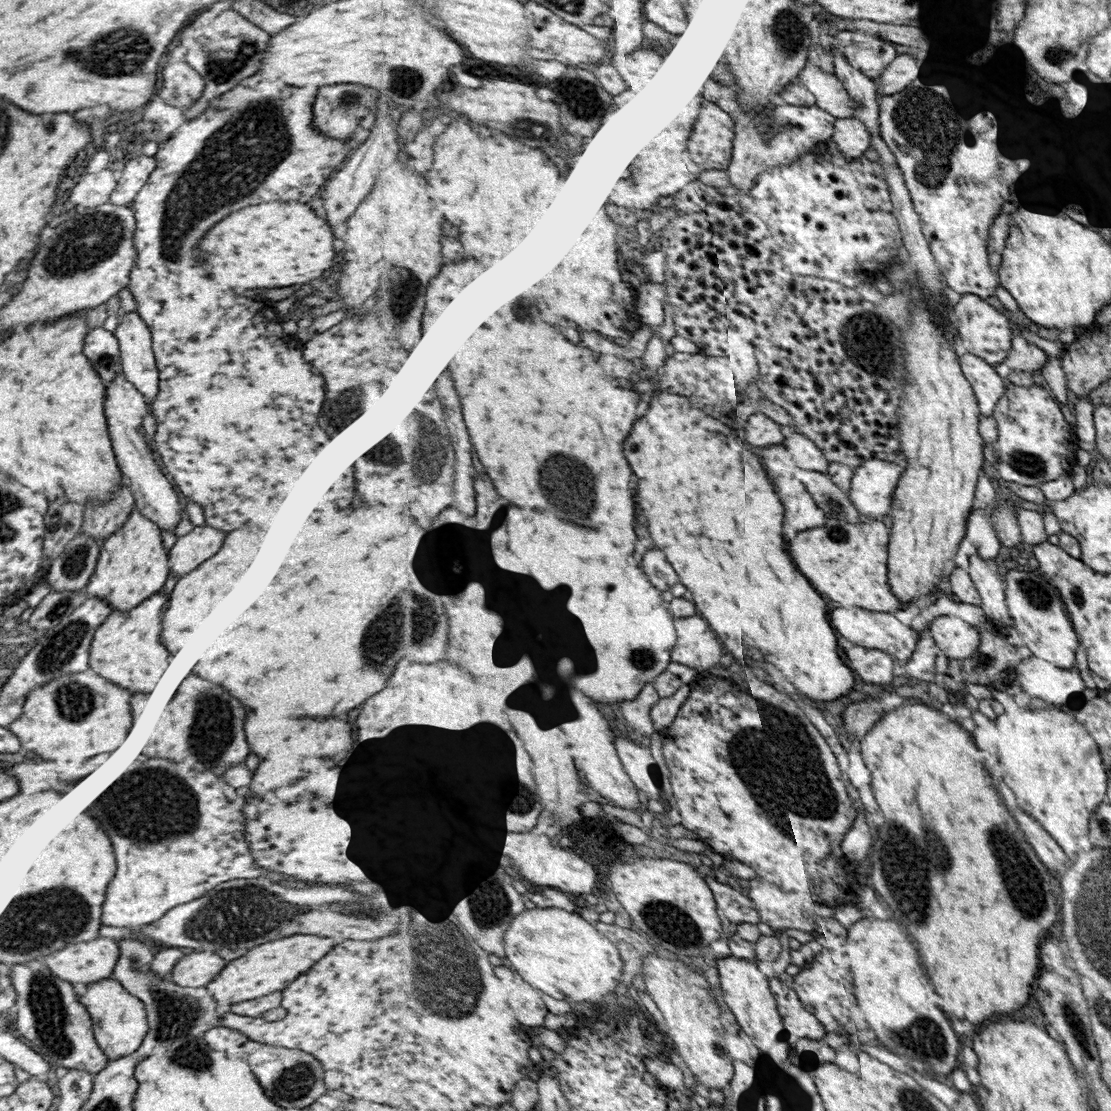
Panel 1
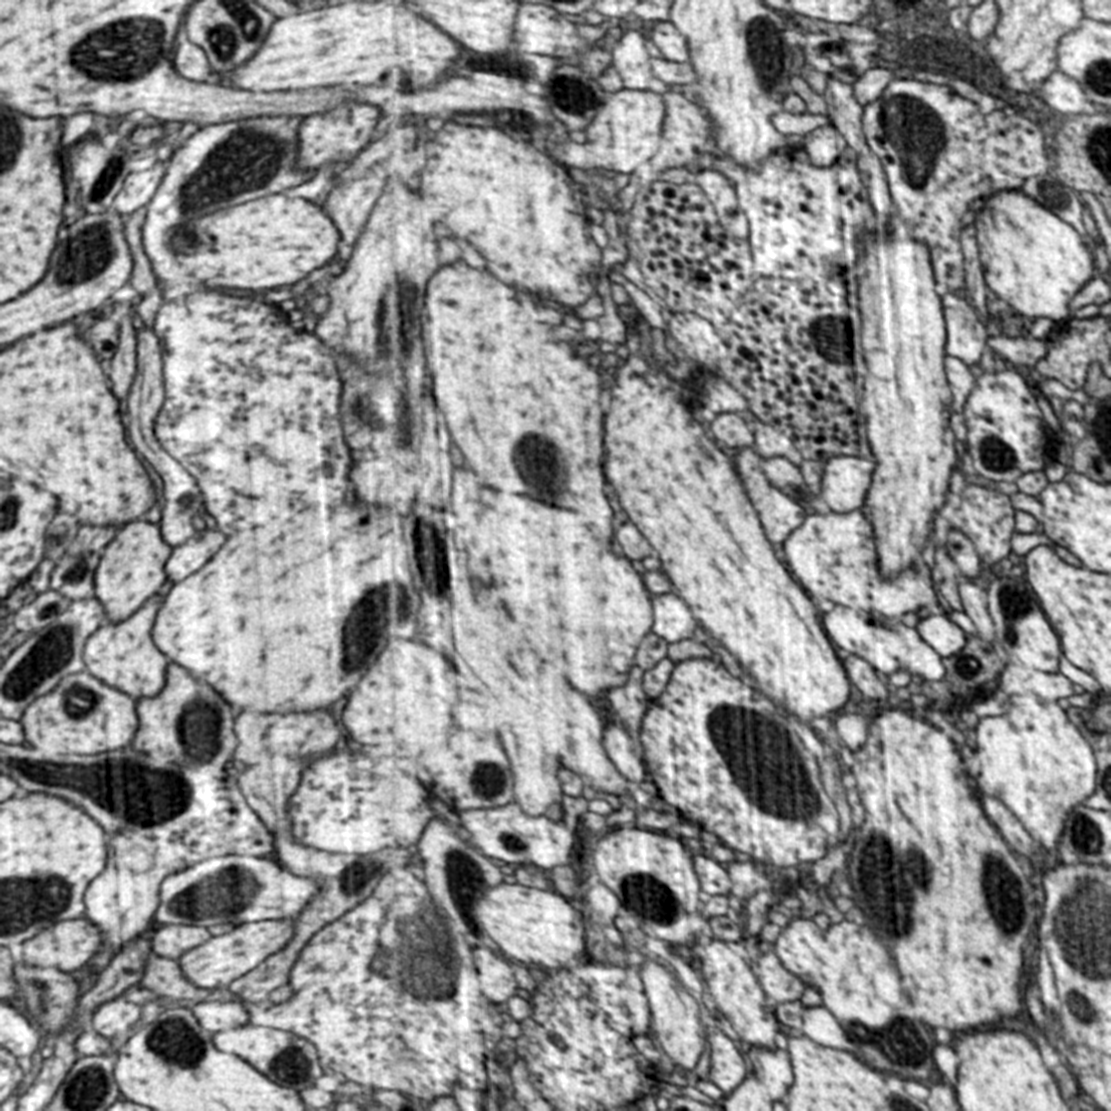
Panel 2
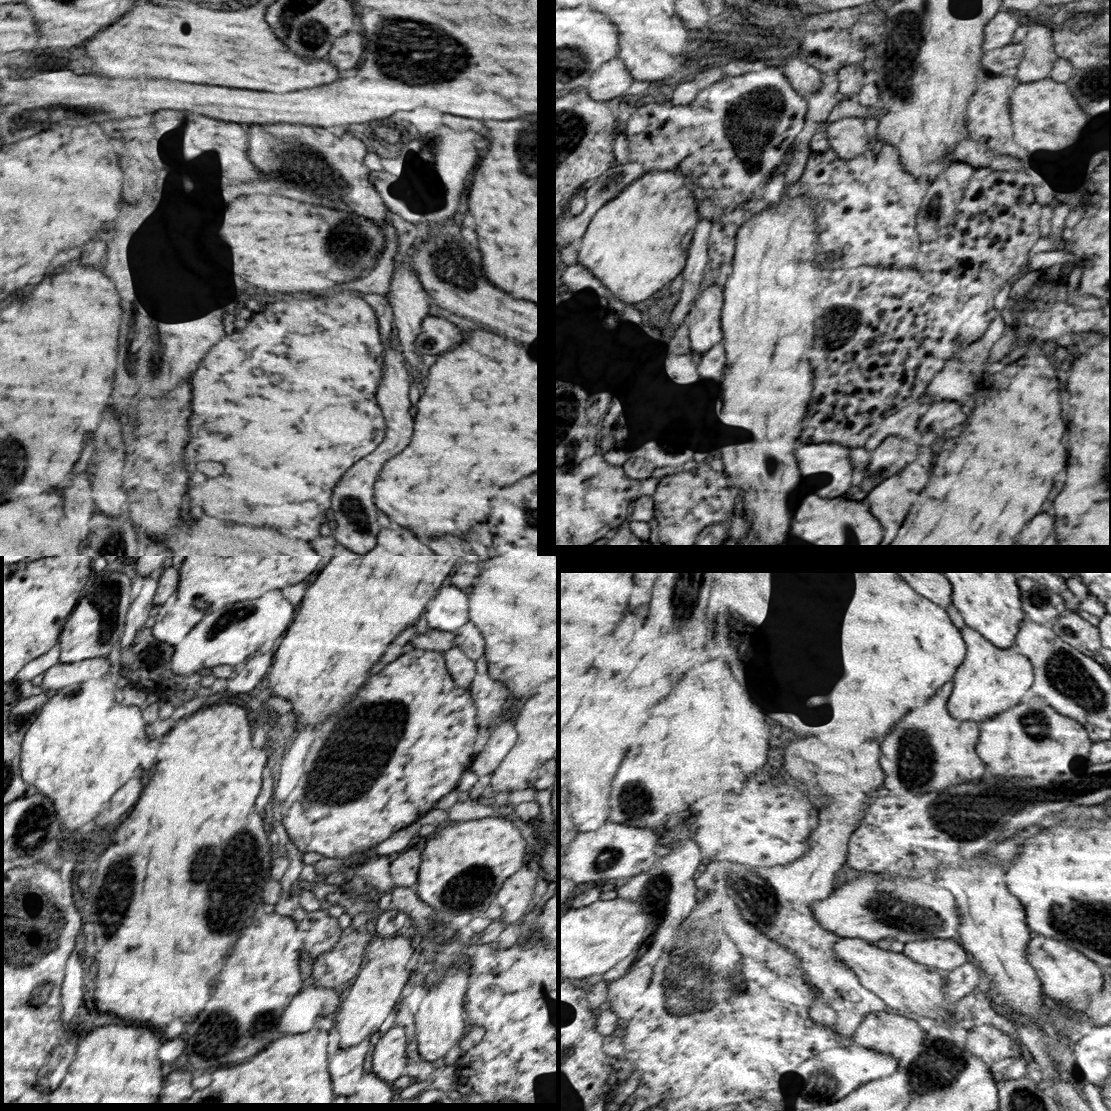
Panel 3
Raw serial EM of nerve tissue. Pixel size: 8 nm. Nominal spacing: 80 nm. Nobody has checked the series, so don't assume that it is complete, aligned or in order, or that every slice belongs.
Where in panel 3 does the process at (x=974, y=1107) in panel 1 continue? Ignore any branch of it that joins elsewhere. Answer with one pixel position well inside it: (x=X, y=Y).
(x=175, y=1088)

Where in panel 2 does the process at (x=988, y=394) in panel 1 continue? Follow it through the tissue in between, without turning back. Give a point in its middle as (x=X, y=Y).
(x=964, y=379)

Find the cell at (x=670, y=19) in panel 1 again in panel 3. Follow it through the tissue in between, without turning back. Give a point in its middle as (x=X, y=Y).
(x=997, y=29)

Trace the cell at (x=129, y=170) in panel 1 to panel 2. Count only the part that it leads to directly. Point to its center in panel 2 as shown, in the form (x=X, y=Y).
(x=140, y=186)

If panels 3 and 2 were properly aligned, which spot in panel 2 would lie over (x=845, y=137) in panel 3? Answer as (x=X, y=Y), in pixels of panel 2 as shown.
(x=818, y=148)

